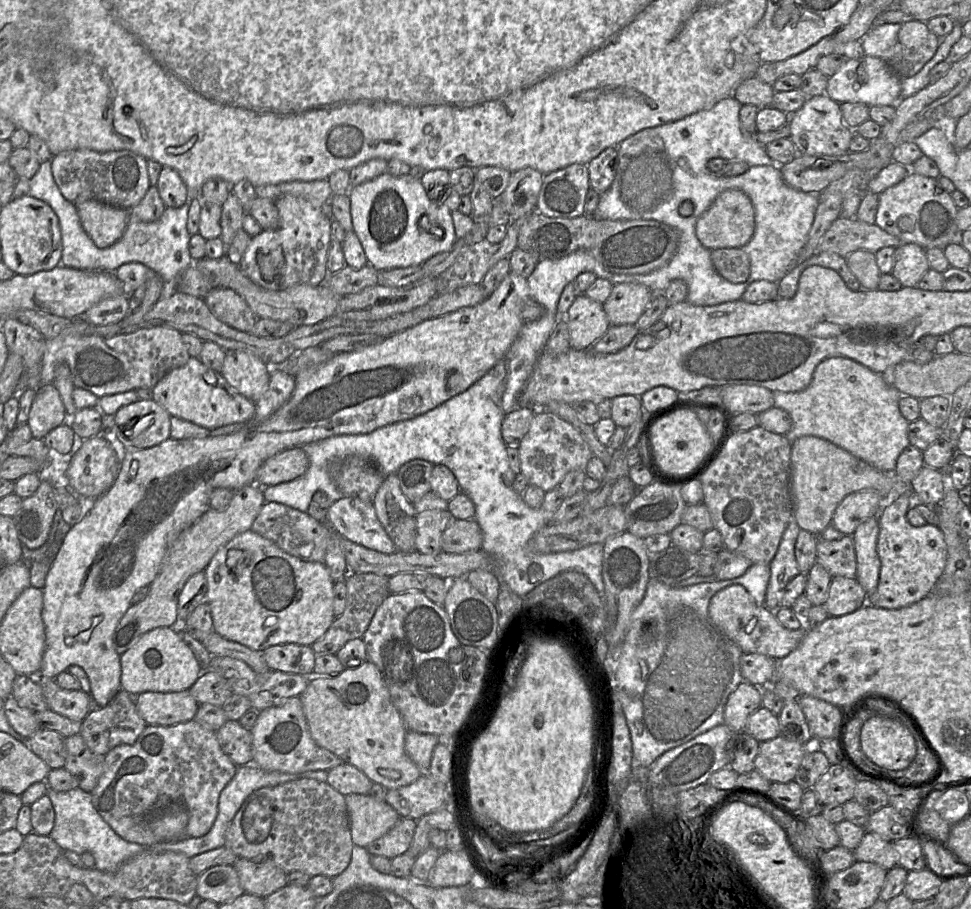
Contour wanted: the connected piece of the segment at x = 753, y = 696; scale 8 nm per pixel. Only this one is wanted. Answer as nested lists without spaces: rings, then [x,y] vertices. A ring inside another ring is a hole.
[[[747,681],[733,691],[724,709],[724,724],[734,733],[744,731],[748,717],[762,706],[762,689]]]

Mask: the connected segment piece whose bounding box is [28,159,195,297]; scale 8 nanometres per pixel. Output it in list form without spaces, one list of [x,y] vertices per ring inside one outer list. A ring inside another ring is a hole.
[[[51,159],[40,164],[36,174],[30,178],[29,193],[31,197],[46,202],[59,219],[62,239],[61,264],[81,270],[106,270],[115,272],[118,267],[128,262],[140,262],[158,273],[163,281],[161,297],[170,297],[177,291],[178,277],[195,262],[189,252],[191,235],[187,229],[190,203],[181,207],[166,207],[162,216],[154,222],[143,222],[130,217],[126,230],[116,243],[107,248],[98,248],[83,229],[76,205],[64,198],[52,174]]]

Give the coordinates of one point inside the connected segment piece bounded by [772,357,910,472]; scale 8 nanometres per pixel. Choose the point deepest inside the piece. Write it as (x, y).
(846, 403)

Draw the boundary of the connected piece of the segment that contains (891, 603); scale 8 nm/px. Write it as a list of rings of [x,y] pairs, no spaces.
[[[904,493],[897,498],[888,499],[878,513],[877,551],[881,568],[876,591],[868,595],[867,604],[885,609],[900,609],[912,605],[931,593],[944,571],[948,557],[944,535],[938,526],[930,524],[921,527],[912,526],[908,522],[906,515],[913,504],[913,494]]]

